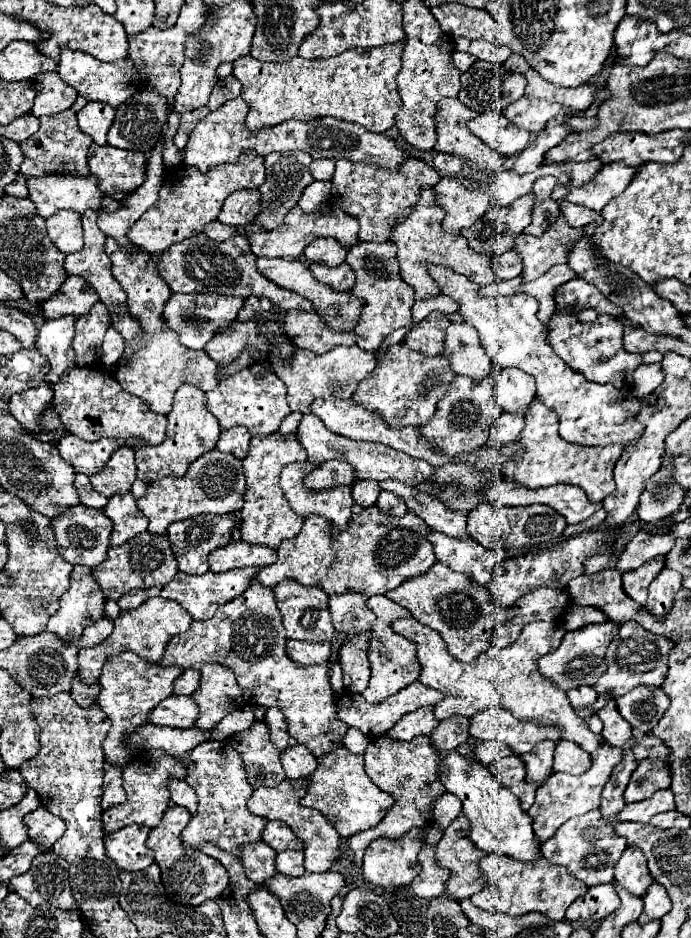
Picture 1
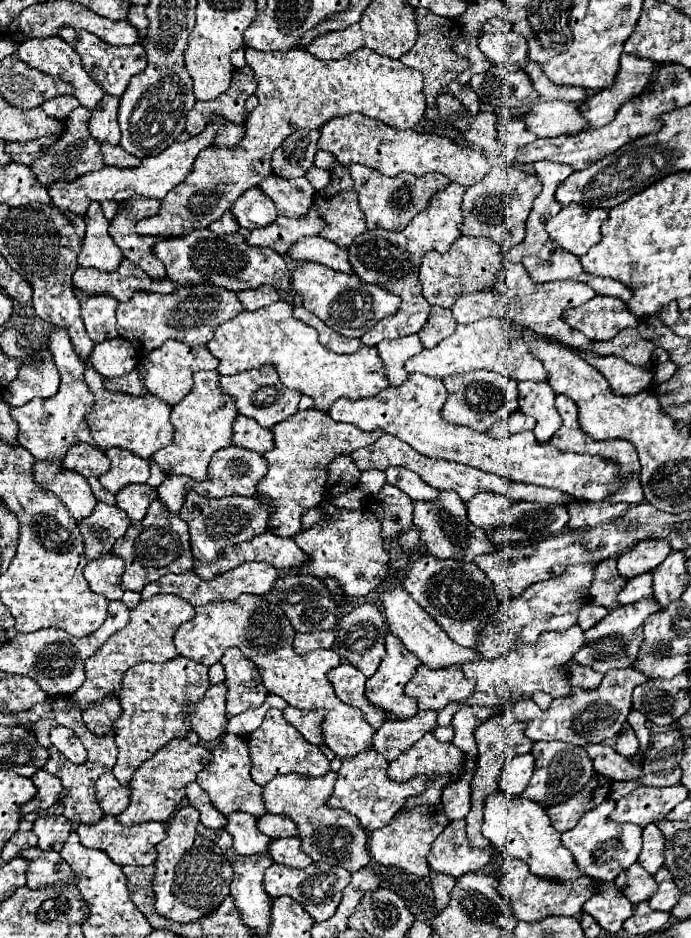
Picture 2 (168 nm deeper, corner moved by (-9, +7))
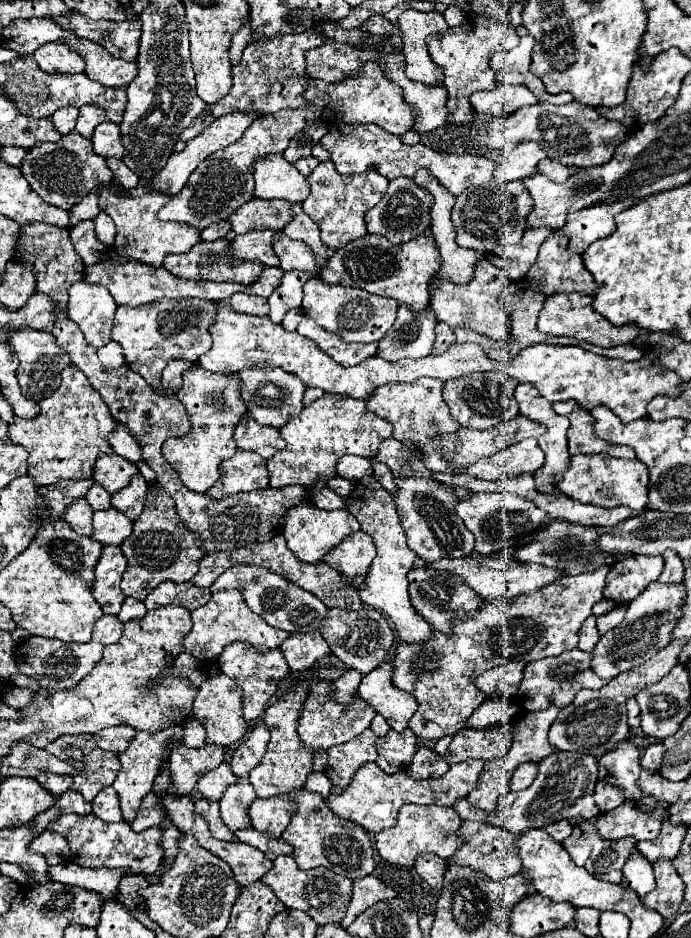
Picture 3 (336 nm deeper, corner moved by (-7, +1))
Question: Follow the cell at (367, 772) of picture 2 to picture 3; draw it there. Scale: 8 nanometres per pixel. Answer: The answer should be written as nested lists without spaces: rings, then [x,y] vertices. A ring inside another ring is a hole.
[[[466,759],[464,763],[452,765],[438,779],[422,779],[422,781],[416,781],[416,779],[410,779],[404,771],[402,773],[388,775],[376,763],[364,763],[356,771],[356,775],[352,777],[350,785],[342,793],[336,793],[334,787],[330,789],[330,795],[326,797],[326,805],[328,805],[328,809],[334,815],[358,823],[368,833],[378,833],[378,831],[384,831],[384,829],[390,829],[390,827],[396,825],[398,809],[404,803],[452,807],[458,797],[466,797],[468,791],[476,787],[480,771],[482,771],[482,759]]]

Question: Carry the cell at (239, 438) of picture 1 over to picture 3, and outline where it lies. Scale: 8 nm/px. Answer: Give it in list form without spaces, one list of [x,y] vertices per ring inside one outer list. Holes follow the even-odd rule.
[[[248,413],[240,419],[240,423],[234,431],[234,441],[236,441],[238,449],[254,451],[264,459],[270,459],[276,451],[280,451],[286,445],[280,439],[278,429],[254,423],[254,419],[250,419]]]

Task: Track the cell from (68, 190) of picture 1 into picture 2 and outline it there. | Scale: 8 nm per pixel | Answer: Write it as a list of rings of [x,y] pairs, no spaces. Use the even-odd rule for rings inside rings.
[[[206,125],[206,129],[196,135],[190,137],[186,143],[172,143],[168,149],[164,149],[162,153],[154,155],[154,157],[146,157],[138,167],[134,169],[116,169],[116,167],[102,167],[100,171],[94,173],[86,173],[84,177],[72,181],[72,183],[64,183],[64,181],[56,181],[48,187],[48,193],[52,197],[52,205],[60,207],[60,209],[68,209],[76,215],[84,215],[88,205],[92,201],[104,201],[104,199],[114,199],[114,201],[126,201],[130,197],[142,195],[142,197],[152,197],[152,199],[164,199],[168,195],[168,191],[172,191],[180,181],[186,179],[186,175],[192,171],[194,165],[194,157],[210,147],[214,143],[214,135],[216,135],[216,125]]]

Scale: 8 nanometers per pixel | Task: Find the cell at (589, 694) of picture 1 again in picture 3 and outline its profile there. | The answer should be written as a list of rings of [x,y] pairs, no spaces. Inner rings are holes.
[[[560,655],[558,657],[546,657],[546,659],[540,659],[540,661],[526,665],[524,679],[522,679],[522,685],[520,685],[520,701],[522,701],[522,707],[526,711],[544,711],[552,705],[562,709],[574,699],[576,691],[598,689],[604,683],[606,681],[600,679],[592,669],[580,669],[580,661],[572,661],[568,665],[562,665]]]

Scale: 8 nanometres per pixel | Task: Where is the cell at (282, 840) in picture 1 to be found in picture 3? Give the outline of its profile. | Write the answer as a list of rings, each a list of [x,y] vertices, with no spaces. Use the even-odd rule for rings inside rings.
[[[276,795],[270,799],[254,799],[250,805],[250,821],[252,827],[266,837],[278,839],[286,825],[290,823],[292,801],[284,795]]]

